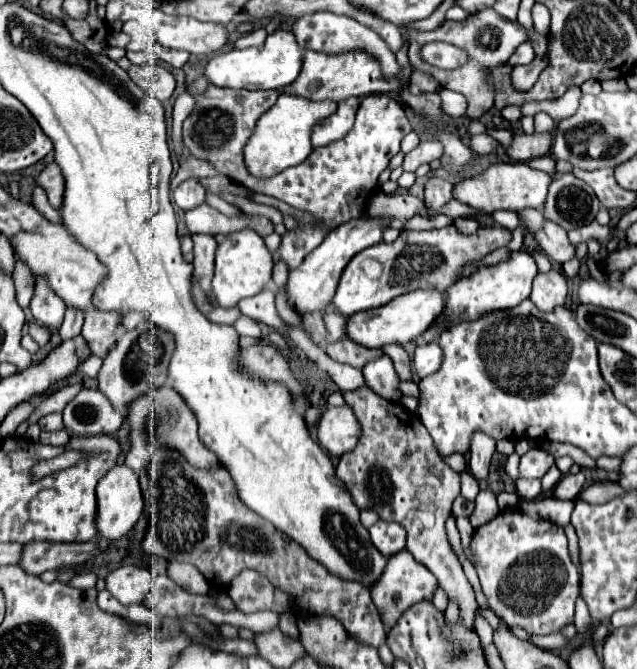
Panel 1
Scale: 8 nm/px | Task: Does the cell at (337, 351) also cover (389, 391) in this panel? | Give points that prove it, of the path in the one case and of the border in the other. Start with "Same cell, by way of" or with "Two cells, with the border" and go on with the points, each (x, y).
Two cells, with the border (362, 369), (365, 367), (365, 364), (367, 364), (367, 362), (373, 361), (375, 360), (375, 358), (380, 358), (383, 355)

